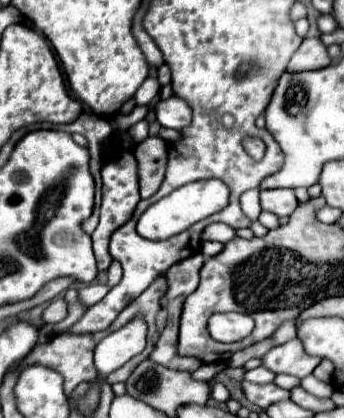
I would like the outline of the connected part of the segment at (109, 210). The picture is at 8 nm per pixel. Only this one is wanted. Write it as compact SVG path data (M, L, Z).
M131 151L121 153L119 157L107 161L103 165L103 203L101 203L101 221L97 225L97 229L93 231L93 251L95 251L95 259L97 259L97 269L105 271L113 257L109 253L109 237L115 229L119 229L123 223L127 223L137 207L137 203L141 201L139 197L139 179L137 179L137 163L135 157L131 155Z

